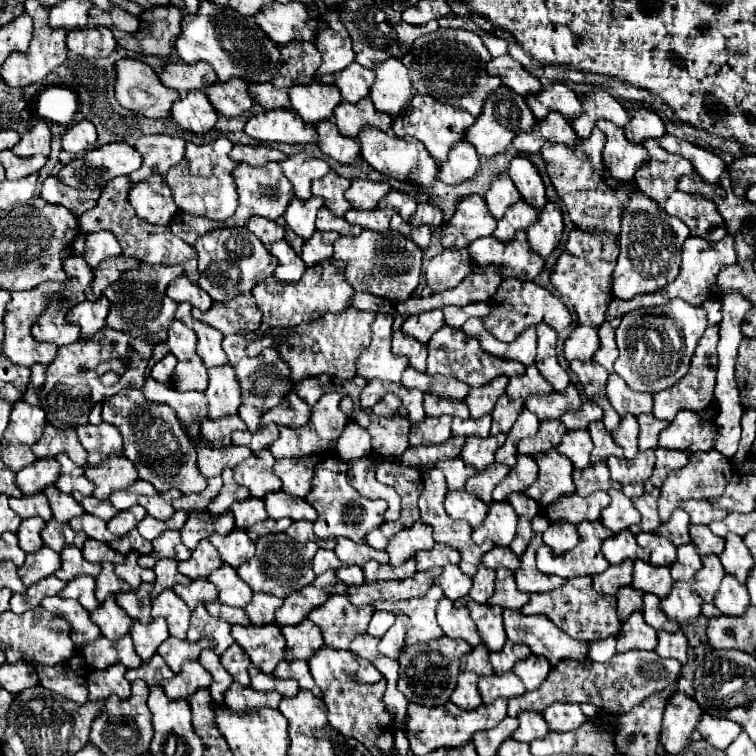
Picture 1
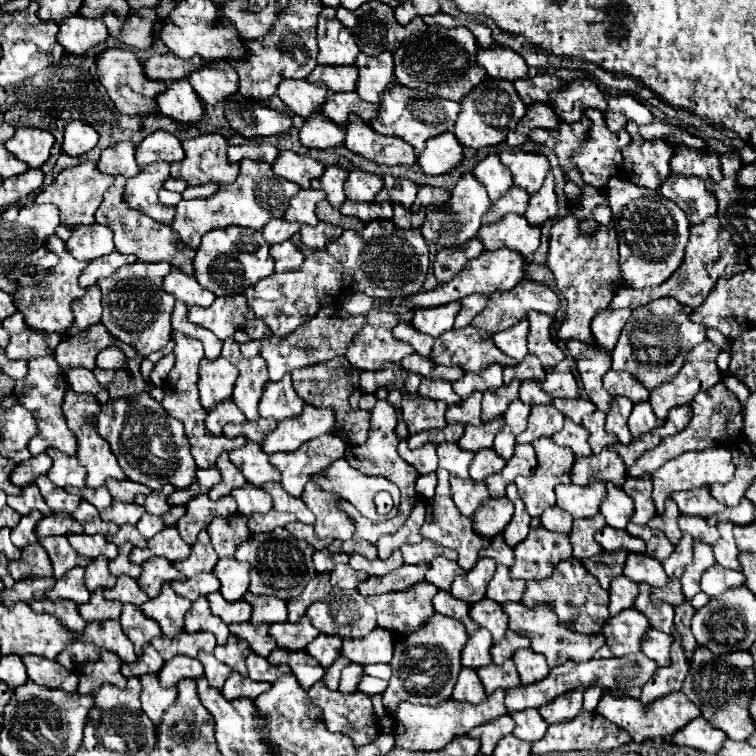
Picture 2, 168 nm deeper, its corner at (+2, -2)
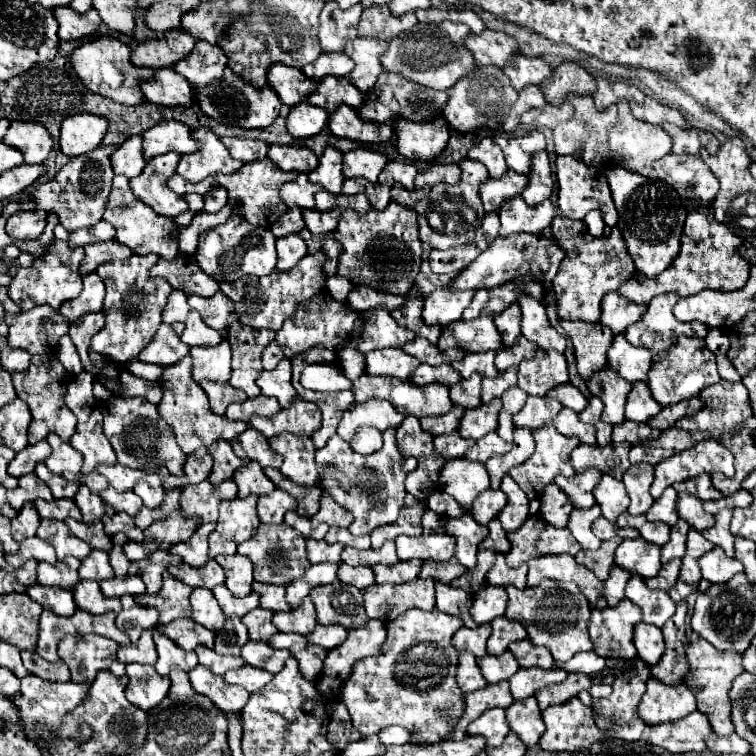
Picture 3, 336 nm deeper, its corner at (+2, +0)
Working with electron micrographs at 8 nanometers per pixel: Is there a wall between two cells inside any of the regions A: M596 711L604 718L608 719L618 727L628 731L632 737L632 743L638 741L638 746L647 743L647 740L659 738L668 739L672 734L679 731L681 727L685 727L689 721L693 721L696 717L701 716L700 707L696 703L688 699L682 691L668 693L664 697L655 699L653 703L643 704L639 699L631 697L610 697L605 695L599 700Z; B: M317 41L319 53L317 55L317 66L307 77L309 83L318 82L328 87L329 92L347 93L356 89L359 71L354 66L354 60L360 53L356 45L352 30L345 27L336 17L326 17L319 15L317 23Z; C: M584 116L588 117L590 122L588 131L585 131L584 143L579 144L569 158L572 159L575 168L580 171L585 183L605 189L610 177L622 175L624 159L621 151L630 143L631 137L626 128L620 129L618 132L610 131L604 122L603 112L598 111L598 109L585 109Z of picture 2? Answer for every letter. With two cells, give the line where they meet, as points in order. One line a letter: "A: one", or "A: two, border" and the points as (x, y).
A: one
B: two, border (353, 64), (335, 64), (317, 65)
C: one

